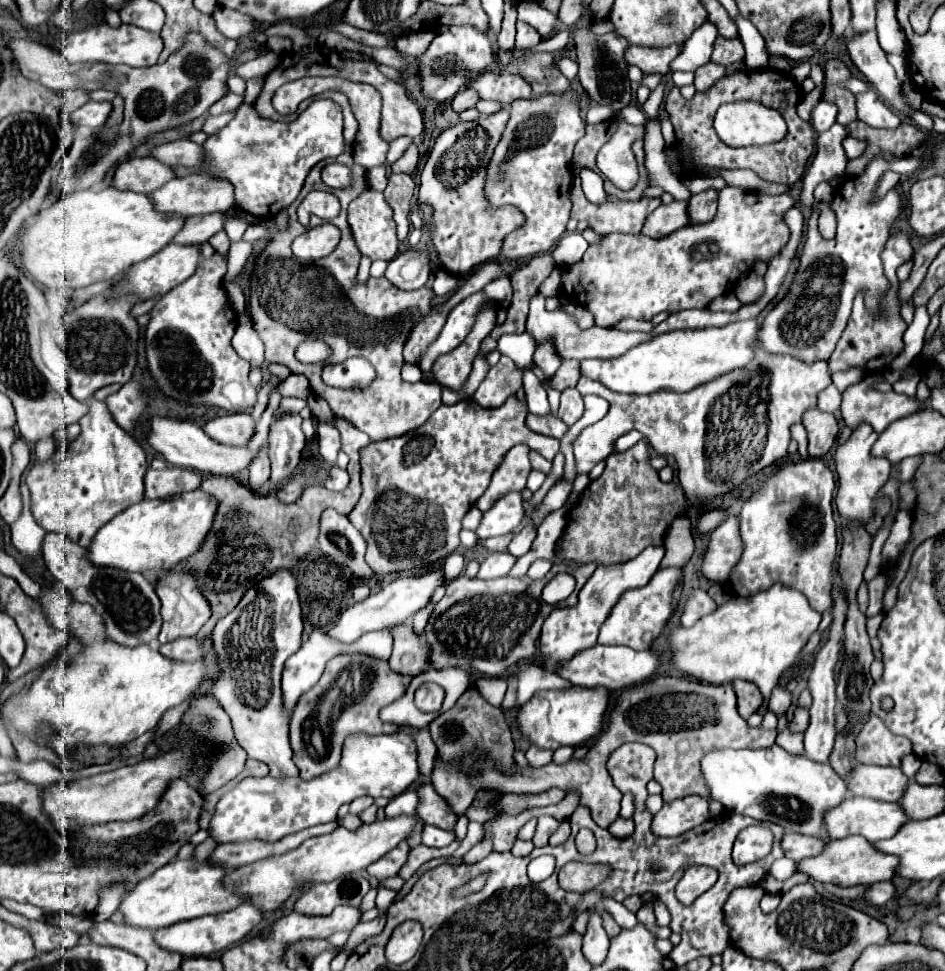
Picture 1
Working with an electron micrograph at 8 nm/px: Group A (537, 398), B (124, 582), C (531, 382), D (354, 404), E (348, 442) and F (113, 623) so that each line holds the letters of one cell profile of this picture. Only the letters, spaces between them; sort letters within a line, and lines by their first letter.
A C
B F
D
E

